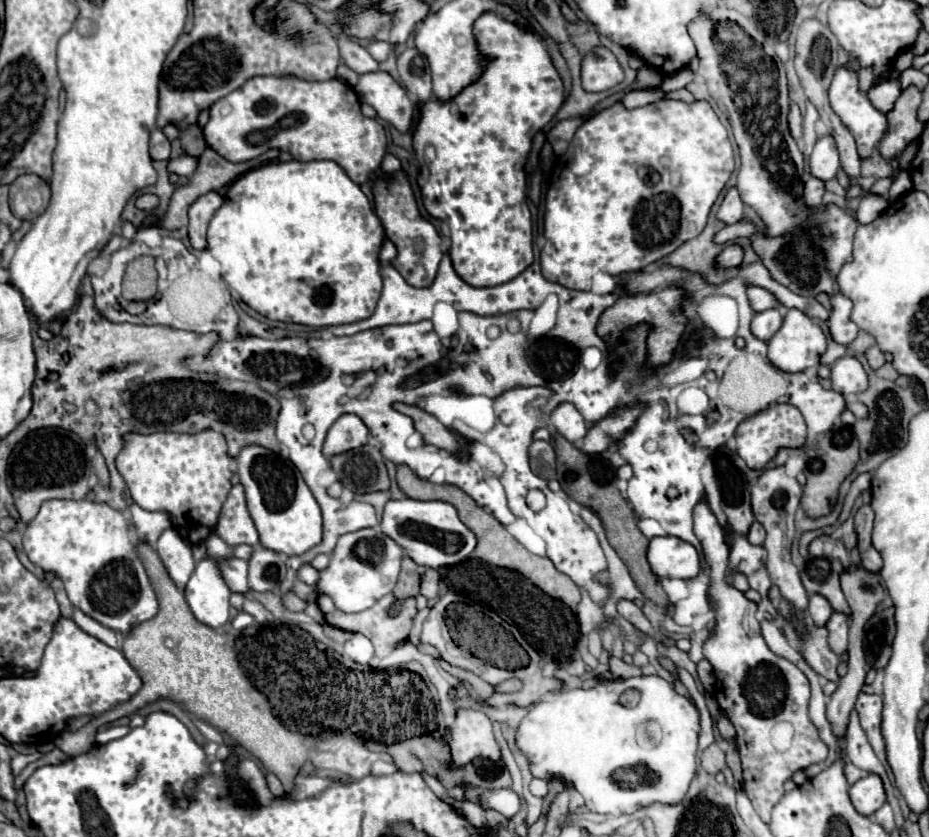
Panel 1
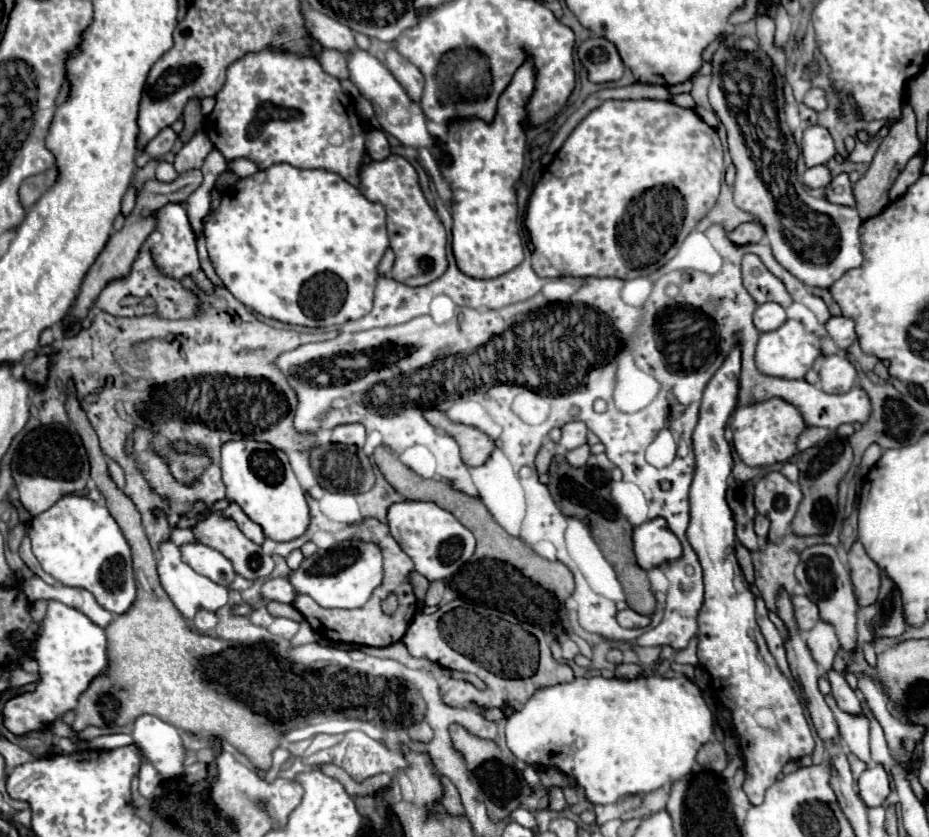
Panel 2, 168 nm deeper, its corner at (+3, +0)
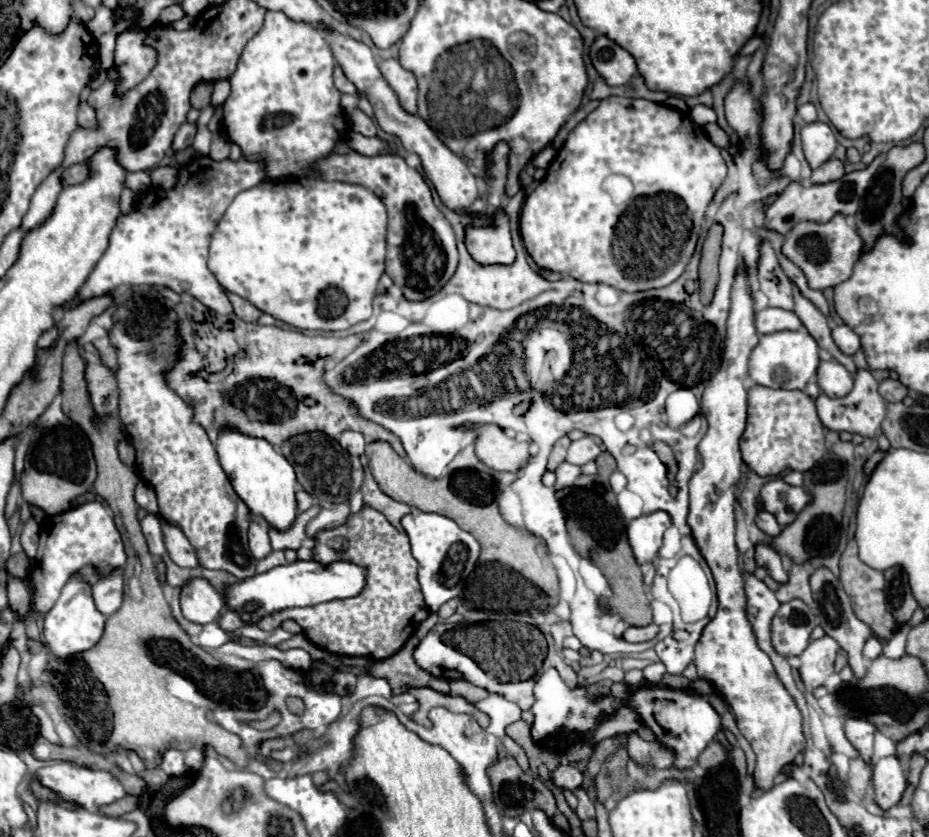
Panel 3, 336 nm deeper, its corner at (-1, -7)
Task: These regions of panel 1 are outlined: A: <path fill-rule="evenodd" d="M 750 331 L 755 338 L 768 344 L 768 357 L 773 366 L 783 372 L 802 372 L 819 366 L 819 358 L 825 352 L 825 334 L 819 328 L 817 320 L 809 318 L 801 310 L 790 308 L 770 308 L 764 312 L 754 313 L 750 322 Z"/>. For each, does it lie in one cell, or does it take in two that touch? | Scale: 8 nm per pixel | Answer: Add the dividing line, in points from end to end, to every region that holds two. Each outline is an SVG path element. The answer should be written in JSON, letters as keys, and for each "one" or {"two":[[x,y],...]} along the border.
{"A":{"two":[[785,310],[781,325],[765,342]]}}

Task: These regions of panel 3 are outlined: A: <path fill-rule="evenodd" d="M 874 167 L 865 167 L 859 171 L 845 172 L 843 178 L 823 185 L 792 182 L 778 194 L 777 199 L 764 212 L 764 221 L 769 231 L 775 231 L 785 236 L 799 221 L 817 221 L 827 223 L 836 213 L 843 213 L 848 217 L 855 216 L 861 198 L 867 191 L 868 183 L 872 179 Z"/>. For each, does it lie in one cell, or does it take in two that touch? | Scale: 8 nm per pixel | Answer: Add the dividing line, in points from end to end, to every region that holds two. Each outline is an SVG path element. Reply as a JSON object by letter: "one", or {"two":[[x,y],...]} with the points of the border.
{"A":"one"}

